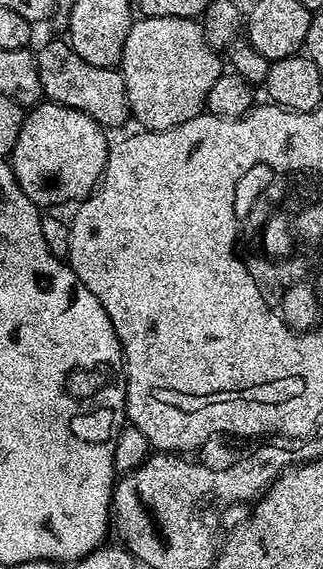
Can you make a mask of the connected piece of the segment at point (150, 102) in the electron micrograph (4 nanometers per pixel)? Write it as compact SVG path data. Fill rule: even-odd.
M139 17L132 22L129 37L125 37L118 70L123 73L127 106L133 119L139 122L138 126L149 131L164 131L204 114L209 89L213 89L213 85L217 85L217 77L224 74L225 63L220 52L214 51L206 40L202 22L181 17Z

